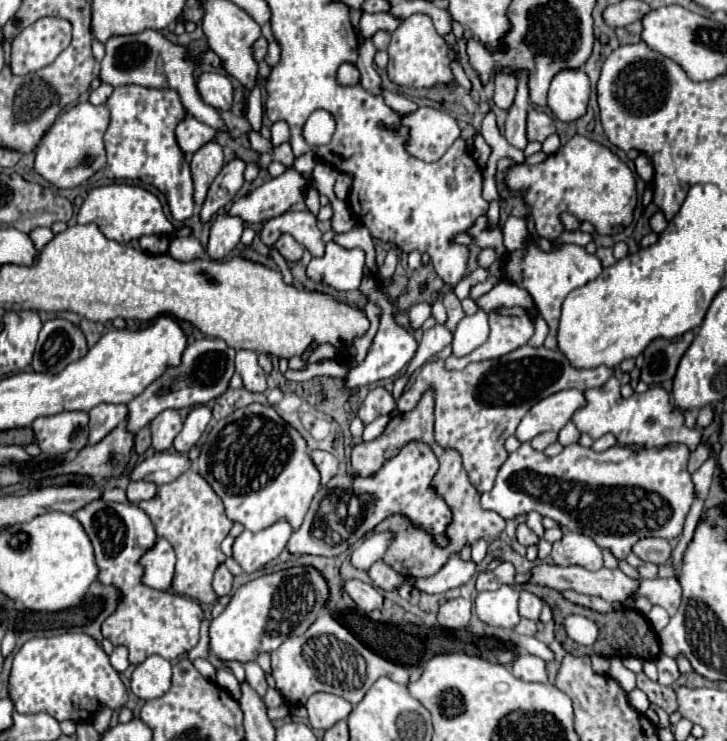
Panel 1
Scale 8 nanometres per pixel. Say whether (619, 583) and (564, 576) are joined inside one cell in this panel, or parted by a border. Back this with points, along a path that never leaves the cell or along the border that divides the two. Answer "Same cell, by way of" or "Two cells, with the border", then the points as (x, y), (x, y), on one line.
Same cell, by way of (592, 579)

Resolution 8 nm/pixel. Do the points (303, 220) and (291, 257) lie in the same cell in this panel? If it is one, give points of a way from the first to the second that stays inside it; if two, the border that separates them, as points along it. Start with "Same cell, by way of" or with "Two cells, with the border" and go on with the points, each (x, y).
Two cells, with the border (274, 245), (280, 238), (280, 235), (289, 233), (305, 249)

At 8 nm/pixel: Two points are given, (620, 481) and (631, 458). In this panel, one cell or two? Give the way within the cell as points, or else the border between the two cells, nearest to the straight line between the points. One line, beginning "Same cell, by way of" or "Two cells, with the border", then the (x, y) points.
Same cell, by way of (631, 471)

